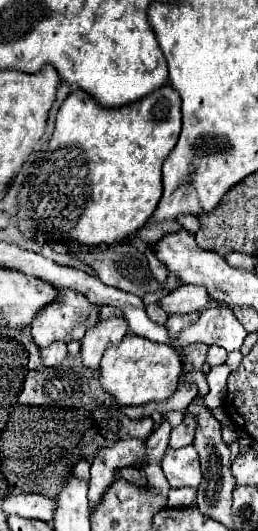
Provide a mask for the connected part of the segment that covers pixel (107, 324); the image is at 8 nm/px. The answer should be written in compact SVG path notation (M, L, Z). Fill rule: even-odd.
M110 317L100 319L100 325L94 329L88 329L82 337L82 361L86 367L100 367L100 359L104 349L110 343L120 343L122 337L128 333L128 323L124 317Z

